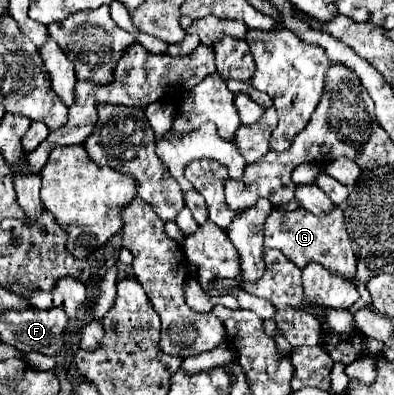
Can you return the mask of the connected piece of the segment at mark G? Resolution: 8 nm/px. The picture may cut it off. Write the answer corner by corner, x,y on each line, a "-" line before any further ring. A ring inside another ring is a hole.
339,206
331,208
331,212
323,214
311,214
305,208
297,208
293,212
285,208
273,208
269,220
265,220
265,246
281,250
289,260
293,260
299,268
305,268
307,262
319,262
327,270
343,274
349,282
355,282
355,268
357,260
351,250
351,240
345,230
343,222
343,210

